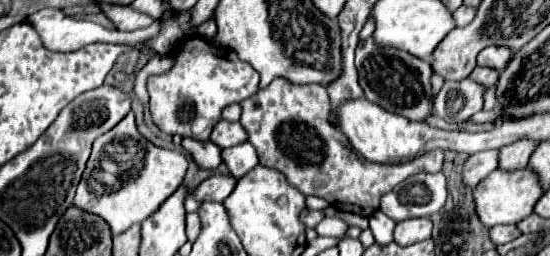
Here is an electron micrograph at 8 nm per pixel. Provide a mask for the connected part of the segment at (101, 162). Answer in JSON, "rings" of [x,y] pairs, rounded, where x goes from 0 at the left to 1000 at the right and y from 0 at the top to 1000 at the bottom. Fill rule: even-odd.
{"rings":[[[235,441],[169,559],[169,598],[144,707],[133,801],[191,855],[202,910],[216,918],[238,879],[260,871],[325,738],[340,645],[344,637],[333,598],[293,582],[271,559],[249,512],[245,449]]]}

